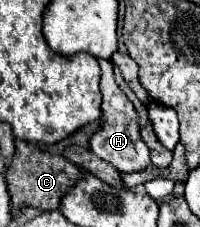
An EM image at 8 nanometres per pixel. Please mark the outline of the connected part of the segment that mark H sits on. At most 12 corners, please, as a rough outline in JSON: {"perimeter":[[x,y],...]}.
{"perimeter":[[102,69],[102,125],[90,151],[122,173],[146,169],[138,111]]}

